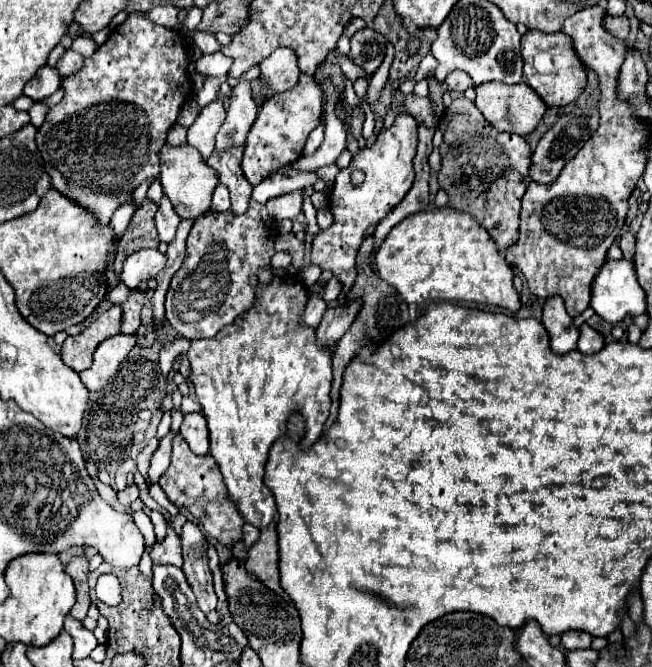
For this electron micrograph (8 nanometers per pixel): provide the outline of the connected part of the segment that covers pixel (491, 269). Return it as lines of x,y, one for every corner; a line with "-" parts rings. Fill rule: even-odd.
448,206
404,218
380,244
374,262
378,276
394,286
406,304
422,306
428,302
454,301
478,303
489,311
499,307
512,312
522,304
512,282
512,270
498,254
490,234
468,214

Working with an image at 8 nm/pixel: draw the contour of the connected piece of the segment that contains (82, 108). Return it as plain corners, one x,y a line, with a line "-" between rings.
132,12
116,30
110,32
108,40
84,60
84,66
76,74
62,80
64,98
48,110
44,124
38,128
36,144
52,186
68,200
94,214
98,228
110,224
116,208
128,202
142,182
160,176
158,154
166,142
166,134
176,124
182,106
196,96
188,70
192,62
188,52
188,38
180,30
158,26
142,12

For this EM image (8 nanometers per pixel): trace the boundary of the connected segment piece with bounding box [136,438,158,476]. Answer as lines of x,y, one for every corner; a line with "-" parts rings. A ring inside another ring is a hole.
152,438
152,440
150,440
150,444
140,452
140,456
138,456
136,464
138,464
138,470
142,472
142,476
146,476
148,466
150,466
150,458
152,458
152,454
156,452
156,448
158,448
158,440
156,440
156,438

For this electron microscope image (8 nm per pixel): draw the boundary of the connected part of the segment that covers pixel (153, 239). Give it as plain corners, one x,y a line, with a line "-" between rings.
144,200
142,208
138,208
124,232
124,236
118,242
118,250
116,250
116,260
114,260
114,270
116,274
122,272
122,262
134,254
136,250
142,248
158,248
158,232
154,226
154,214
156,214
158,206
156,202

